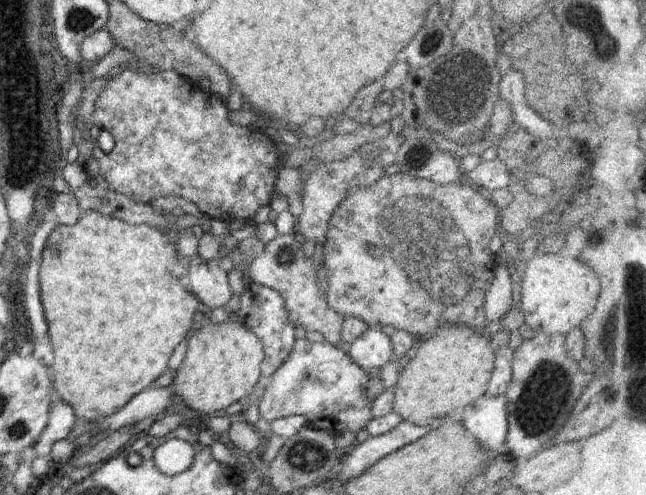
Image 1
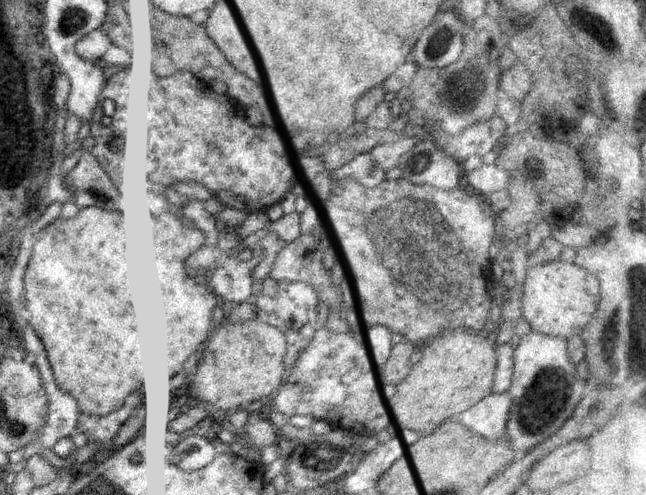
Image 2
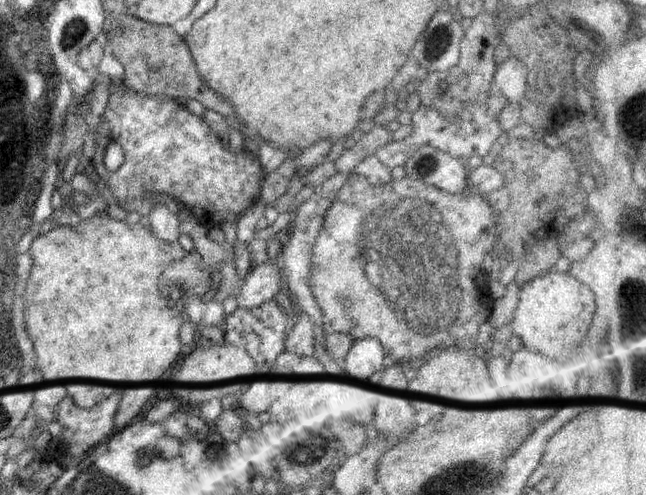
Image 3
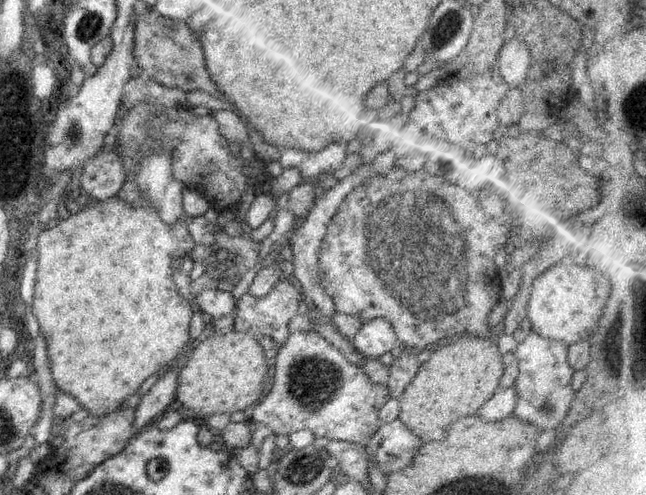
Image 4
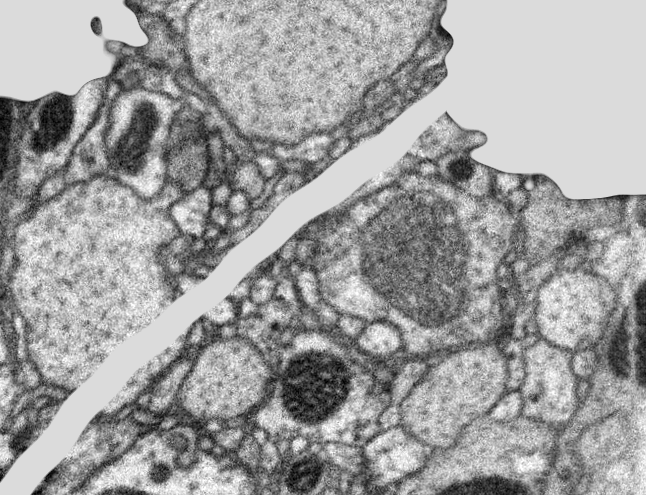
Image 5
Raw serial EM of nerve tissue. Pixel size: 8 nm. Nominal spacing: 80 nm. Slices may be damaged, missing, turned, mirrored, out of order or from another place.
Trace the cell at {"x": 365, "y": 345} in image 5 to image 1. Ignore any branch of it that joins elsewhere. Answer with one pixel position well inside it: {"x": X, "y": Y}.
{"x": 373, "y": 349}

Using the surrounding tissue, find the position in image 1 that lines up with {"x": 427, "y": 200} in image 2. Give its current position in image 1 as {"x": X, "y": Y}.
{"x": 434, "y": 195}

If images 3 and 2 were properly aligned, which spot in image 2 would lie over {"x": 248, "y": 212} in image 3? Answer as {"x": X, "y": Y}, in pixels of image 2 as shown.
{"x": 279, "y": 194}

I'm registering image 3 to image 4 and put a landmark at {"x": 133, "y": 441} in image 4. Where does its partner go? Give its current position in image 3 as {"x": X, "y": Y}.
{"x": 120, "y": 427}

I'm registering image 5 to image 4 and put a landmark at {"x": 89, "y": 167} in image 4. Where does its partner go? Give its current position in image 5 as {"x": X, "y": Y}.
{"x": 72, "y": 152}

